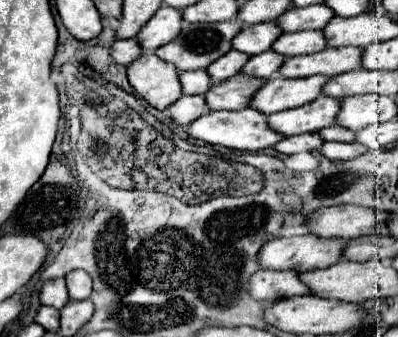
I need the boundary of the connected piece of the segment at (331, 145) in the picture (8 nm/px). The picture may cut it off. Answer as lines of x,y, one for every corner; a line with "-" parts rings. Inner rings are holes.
323,142
321,146
321,154
333,162
341,162
341,160
351,160
357,158
359,154
369,152
367,146
351,142
351,144
341,144
341,142

